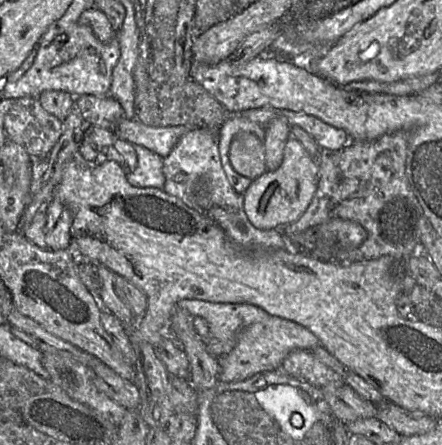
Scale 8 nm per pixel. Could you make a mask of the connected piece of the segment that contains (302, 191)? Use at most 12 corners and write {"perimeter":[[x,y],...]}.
{"perimeter":[[289,137],[276,170],[252,180],[244,210],[258,229],[281,229],[310,205],[318,165]]}

